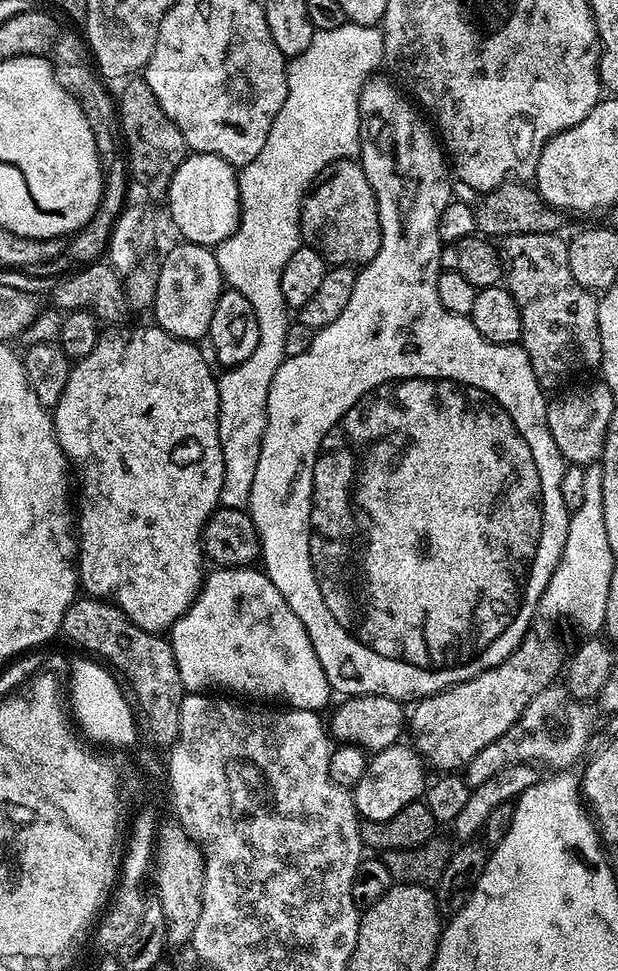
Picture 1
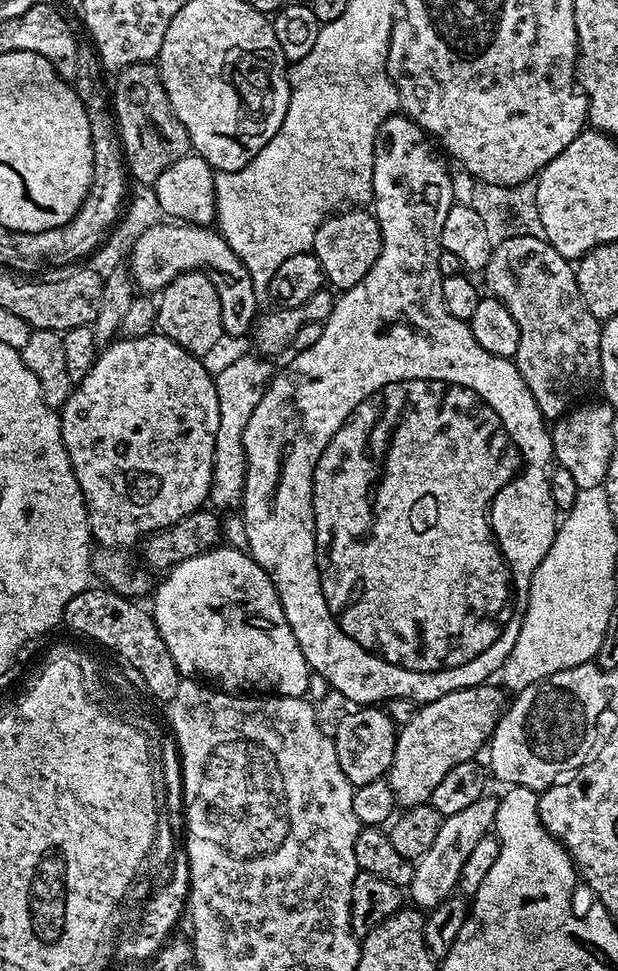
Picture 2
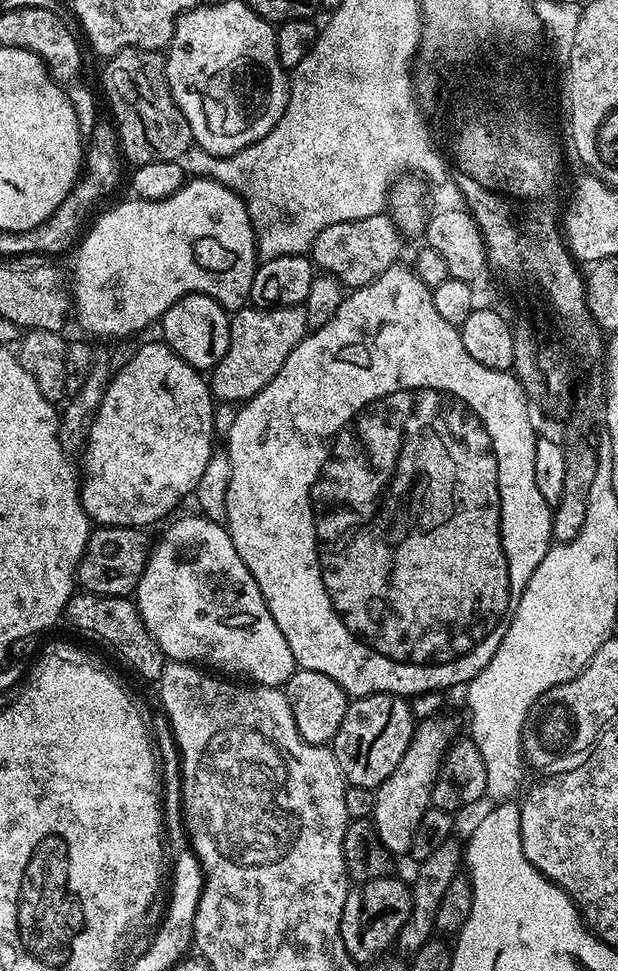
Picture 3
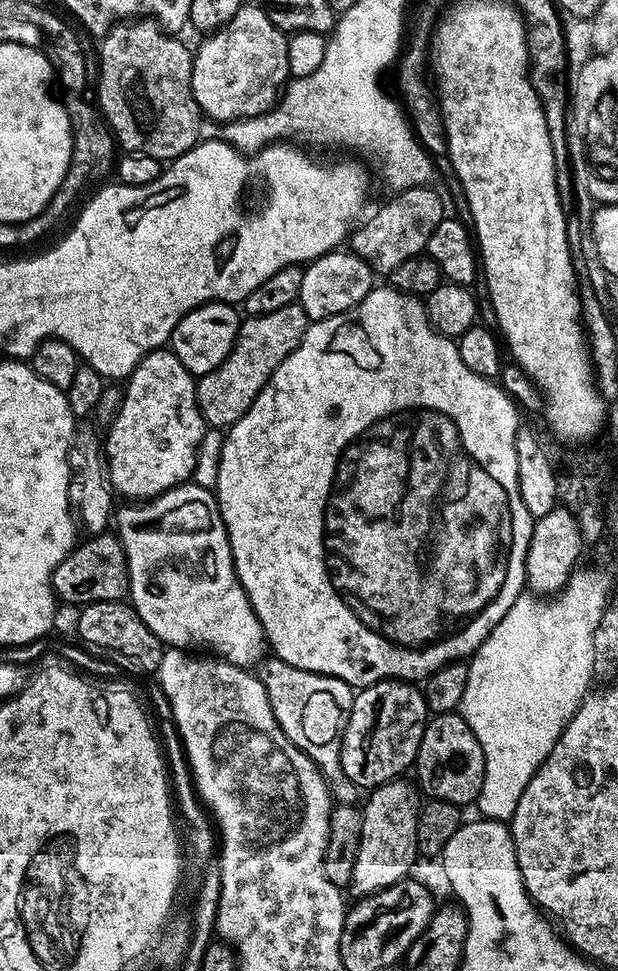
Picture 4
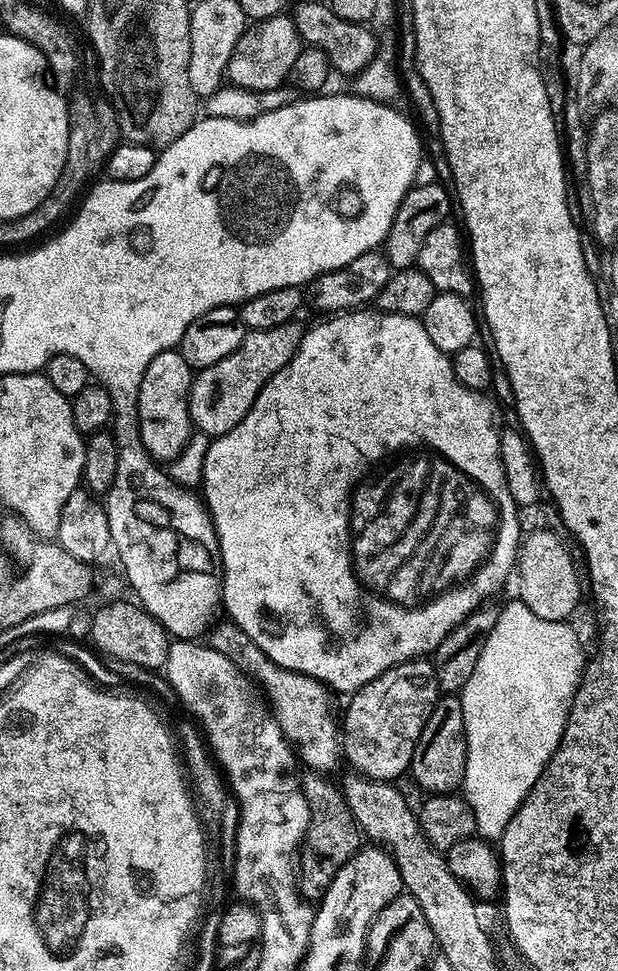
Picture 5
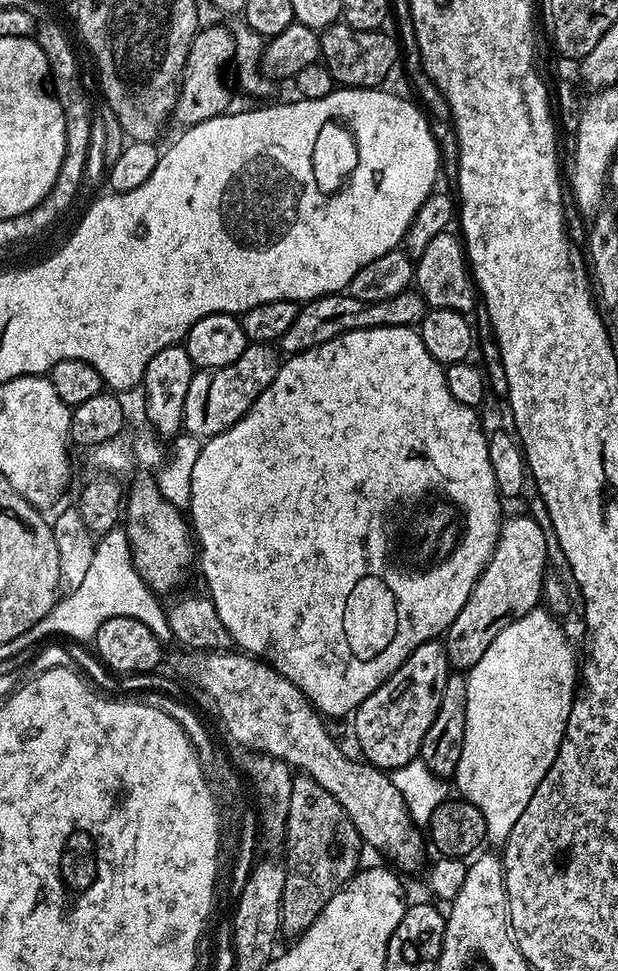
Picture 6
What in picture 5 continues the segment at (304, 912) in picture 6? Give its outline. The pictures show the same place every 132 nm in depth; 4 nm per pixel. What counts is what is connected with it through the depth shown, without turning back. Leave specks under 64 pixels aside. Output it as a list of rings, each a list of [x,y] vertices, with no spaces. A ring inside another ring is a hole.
[[[308,770],[300,776],[300,788],[308,803],[310,822],[300,852],[298,883],[303,895],[308,898],[324,896],[330,882],[334,882],[334,874],[342,870],[344,863],[352,859],[362,844],[362,829],[357,824],[343,791],[337,785],[335,788],[328,780],[327,775],[316,771]]]

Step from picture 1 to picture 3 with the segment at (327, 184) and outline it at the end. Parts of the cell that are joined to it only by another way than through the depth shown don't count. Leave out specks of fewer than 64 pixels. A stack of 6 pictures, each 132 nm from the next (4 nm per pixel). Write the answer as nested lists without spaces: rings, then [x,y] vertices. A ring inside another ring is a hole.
[[[388,214],[362,218],[354,222],[338,222],[334,226],[326,226],[326,230],[316,235],[310,249],[310,259],[321,273],[336,277],[345,289],[355,290],[377,280],[386,269],[401,259],[400,240],[402,241],[402,233]]]

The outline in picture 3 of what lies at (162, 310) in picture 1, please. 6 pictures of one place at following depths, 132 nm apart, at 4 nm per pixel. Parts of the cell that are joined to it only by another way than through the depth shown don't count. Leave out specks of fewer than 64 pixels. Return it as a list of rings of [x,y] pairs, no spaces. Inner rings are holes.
[[[190,292],[174,302],[174,306],[170,306],[170,310],[166,310],[166,314],[158,321],[158,328],[164,331],[163,343],[172,348],[178,358],[197,370],[211,370],[218,362],[222,362],[230,346],[231,325],[229,313],[217,300],[197,292]]]

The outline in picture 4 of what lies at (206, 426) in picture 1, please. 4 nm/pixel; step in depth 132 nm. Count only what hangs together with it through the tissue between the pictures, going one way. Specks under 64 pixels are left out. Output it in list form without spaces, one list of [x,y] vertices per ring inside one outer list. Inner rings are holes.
[[[157,350],[146,354],[142,362],[128,377],[124,388],[121,409],[118,410],[112,424],[106,428],[103,437],[108,483],[112,485],[117,497],[125,496],[128,502],[147,502],[179,484],[192,480],[192,471],[196,468],[196,455],[206,431],[206,425],[200,407],[196,401],[197,377],[192,376],[178,362],[170,350]]]

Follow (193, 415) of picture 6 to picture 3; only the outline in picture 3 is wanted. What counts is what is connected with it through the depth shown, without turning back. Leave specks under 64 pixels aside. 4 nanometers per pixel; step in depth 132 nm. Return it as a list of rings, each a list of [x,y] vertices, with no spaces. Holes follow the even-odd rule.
[[[295,304],[285,308],[235,309],[230,316],[230,346],[215,368],[210,372],[213,397],[220,402],[247,402],[263,390],[282,370],[286,358],[308,335],[307,310]]]

